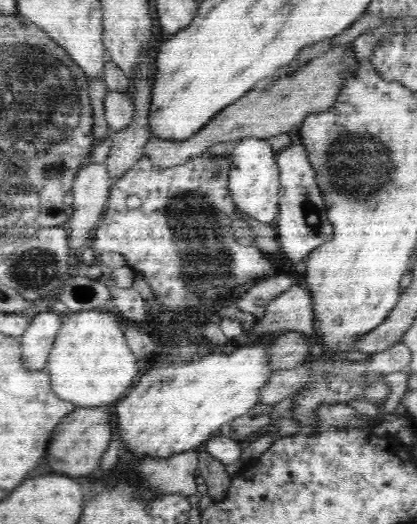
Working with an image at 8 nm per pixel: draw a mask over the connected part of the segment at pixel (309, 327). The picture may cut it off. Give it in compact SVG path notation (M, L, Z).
M292 285L286 292L279 294L250 329L255 334L271 334L283 330L314 336L313 305L307 288Z

